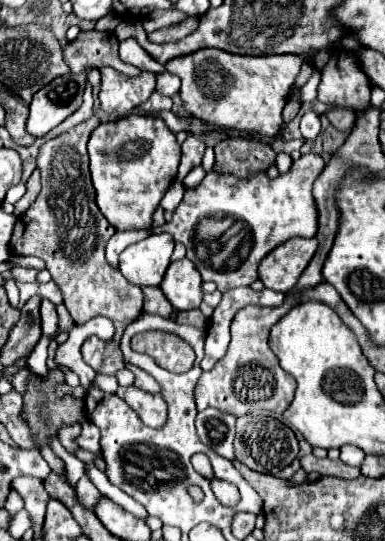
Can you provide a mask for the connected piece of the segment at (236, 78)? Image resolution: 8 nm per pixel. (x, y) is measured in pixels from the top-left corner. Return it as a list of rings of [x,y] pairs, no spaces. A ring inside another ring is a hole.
[[[206,48],[170,60],[166,70],[180,76],[180,98],[188,114],[210,124],[276,136],[282,128],[282,108],[288,90],[302,62],[302,56],[238,56]]]

